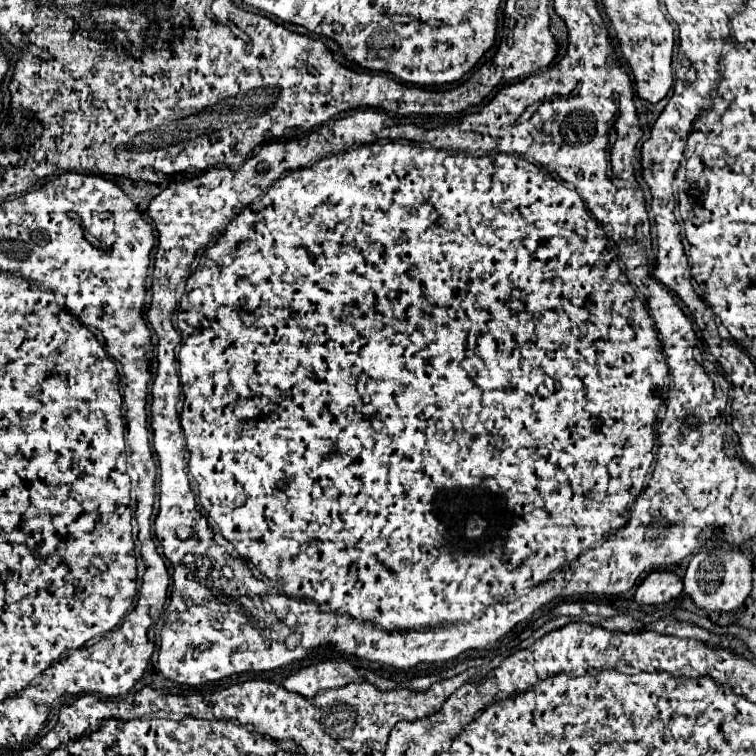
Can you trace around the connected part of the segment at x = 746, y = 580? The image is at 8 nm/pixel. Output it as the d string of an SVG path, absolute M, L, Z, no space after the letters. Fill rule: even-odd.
M726 547L702 549L698 555L694 555L690 559L682 581L684 581L684 591L696 603L696 607L700 607L704 611L730 613L730 611L738 609L750 595L752 561L740 549L726 549Z

